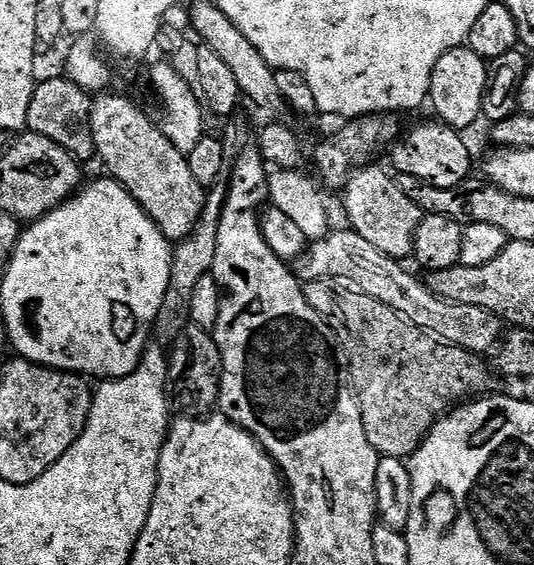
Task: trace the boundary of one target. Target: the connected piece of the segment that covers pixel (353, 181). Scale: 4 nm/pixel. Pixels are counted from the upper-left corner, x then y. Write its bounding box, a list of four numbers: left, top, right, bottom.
[344,166,423,262]

